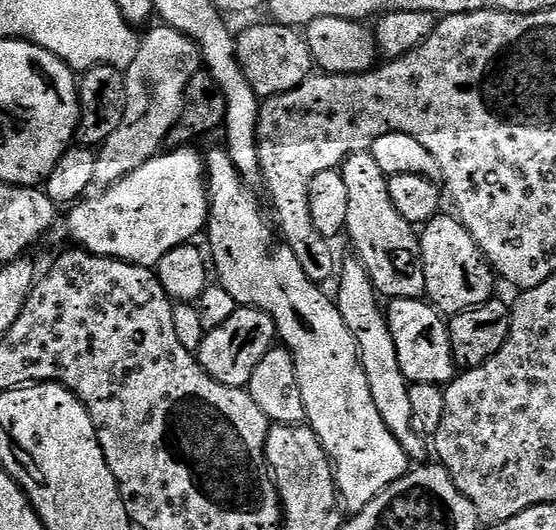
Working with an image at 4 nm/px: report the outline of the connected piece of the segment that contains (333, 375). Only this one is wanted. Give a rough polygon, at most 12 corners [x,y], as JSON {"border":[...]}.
{"border":[[224,148],[207,153],[217,285],[272,316],[347,511],[408,473],[337,301]]}

